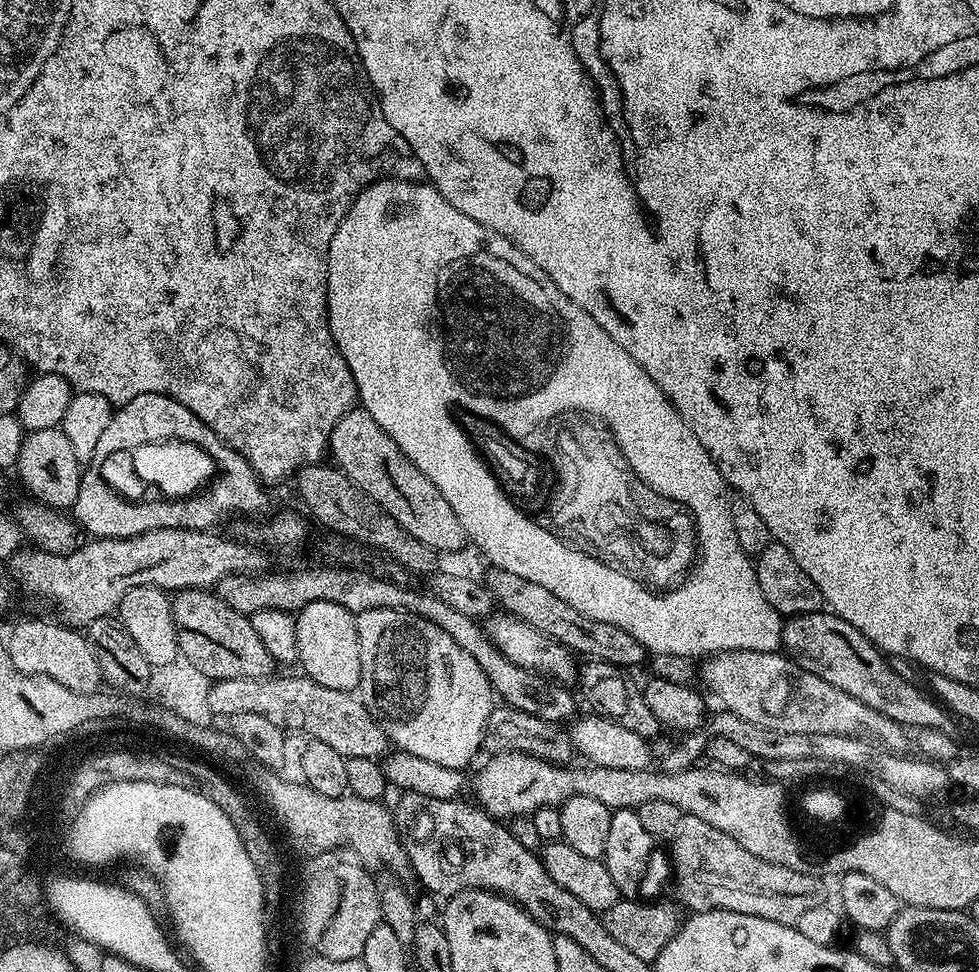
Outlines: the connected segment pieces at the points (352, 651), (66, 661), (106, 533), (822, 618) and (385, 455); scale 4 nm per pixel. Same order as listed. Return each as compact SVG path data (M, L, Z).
M310 602L295 613L296 633L298 634L298 664L303 675L310 677L318 686L326 686L330 690L342 690L355 693L362 678L362 654L358 654L358 626L356 616L334 602Z
M24 620L12 628L8 636L8 661L18 672L27 676L45 676L71 692L92 694L101 687L100 667L90 650L87 639L75 627L63 628L48 620Z
M88 464L83 469L78 498L71 506L70 516L89 532L89 537L97 540L129 540L132 536L141 536L144 532L154 532L159 528L183 529L186 524L184 520L192 516L191 510L175 508L177 505L172 502L166 504L165 508L147 508L144 502L118 498L111 486L100 477L100 467Z
M831 610L811 612L794 616L783 621L784 629L780 643L788 659L794 661L802 670L838 686L850 698L858 698L866 706L878 710L886 718L903 724L905 729L929 728L951 733L953 717L927 691L919 692L911 679L899 676L885 653L875 648L866 637L850 622Z
M363 406L353 408L337 422L328 446L335 467L348 475L348 481L418 541L438 554L456 552L467 543L462 524L446 498L409 462Z

